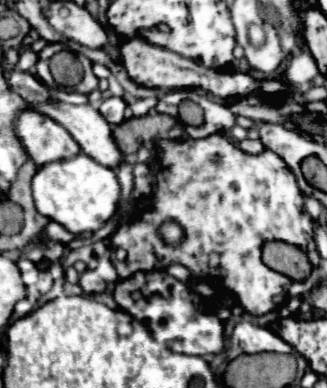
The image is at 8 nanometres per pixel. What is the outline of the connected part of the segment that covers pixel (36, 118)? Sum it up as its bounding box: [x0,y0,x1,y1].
[16,110,82,166]

